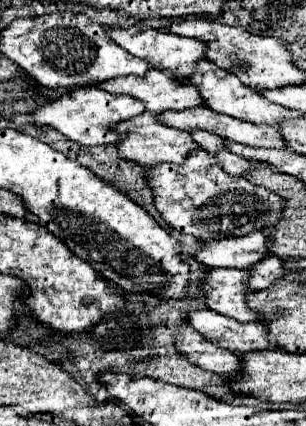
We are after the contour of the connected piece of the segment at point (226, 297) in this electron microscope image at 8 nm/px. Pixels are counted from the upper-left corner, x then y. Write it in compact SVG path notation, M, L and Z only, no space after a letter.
M208 269L202 279L202 293L206 307L232 317L236 321L258 319L256 311L246 309L250 273L244 269Z

